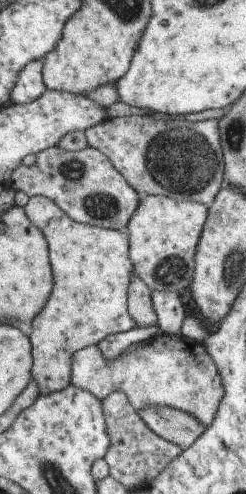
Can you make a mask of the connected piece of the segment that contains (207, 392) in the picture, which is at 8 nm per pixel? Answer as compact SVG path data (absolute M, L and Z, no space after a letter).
M161 334L157 335L154 338L147 340L146 342L133 342L132 344L127 346L124 352L118 354L115 358L106 359L97 346L95 344L88 345L87 347L81 348L79 351L76 351L73 354L72 359L72 386L76 388L81 388L83 391L92 393L98 400L102 400L103 398L107 397L108 394L111 394L112 391L118 391L123 393L124 396L127 396L129 403L133 406L133 409L138 413L138 411L145 406L169 406L175 408L177 410L186 411L187 414L193 416L197 421L202 425L207 427L213 416L215 415L217 406L221 401L221 398L224 394L224 389L221 383L221 378L219 378L218 371L216 370L215 364L213 360L209 357L209 354L203 350L201 347L201 343L197 343L193 340L185 339L185 337L179 334Z

